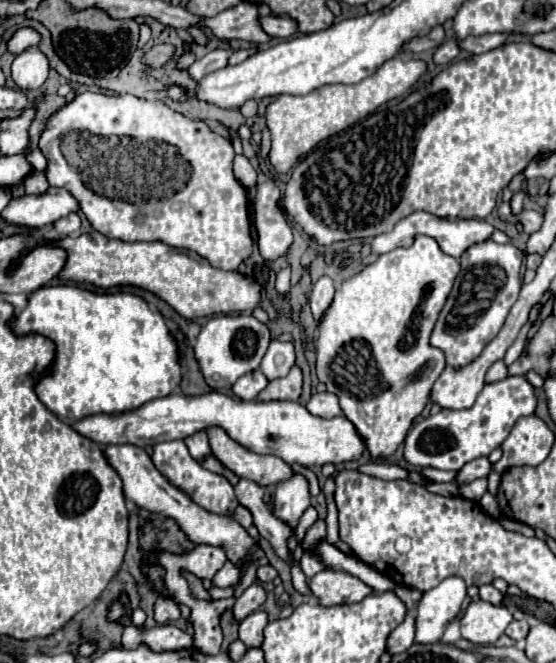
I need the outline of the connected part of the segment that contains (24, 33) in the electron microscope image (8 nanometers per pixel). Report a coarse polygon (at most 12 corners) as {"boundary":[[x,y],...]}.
{"boundary":[[20,27],[8,43],[12,53],[36,47],[40,35],[32,27]]}

